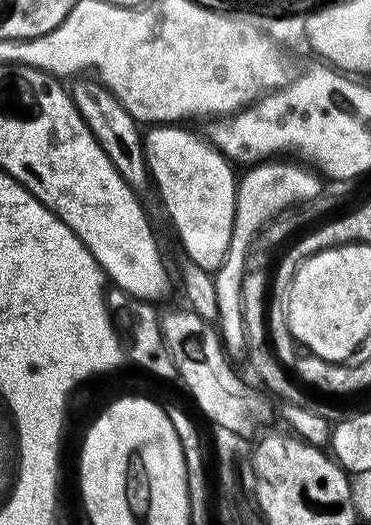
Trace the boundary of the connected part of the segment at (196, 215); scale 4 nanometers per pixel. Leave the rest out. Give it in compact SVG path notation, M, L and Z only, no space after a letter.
M154 125L145 132L146 168L150 170L169 226L172 231L174 227L186 250L185 258L214 273L234 242L234 217L238 209L235 168L209 139L186 127L189 126Z

